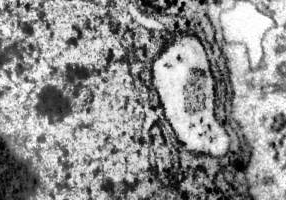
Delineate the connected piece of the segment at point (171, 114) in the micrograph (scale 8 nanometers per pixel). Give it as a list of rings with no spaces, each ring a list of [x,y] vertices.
[[[181,34],[167,42],[165,50],[153,60],[153,86],[159,94],[165,118],[185,150],[215,158],[229,152],[229,134],[215,118],[215,80],[205,48],[197,36]]]

